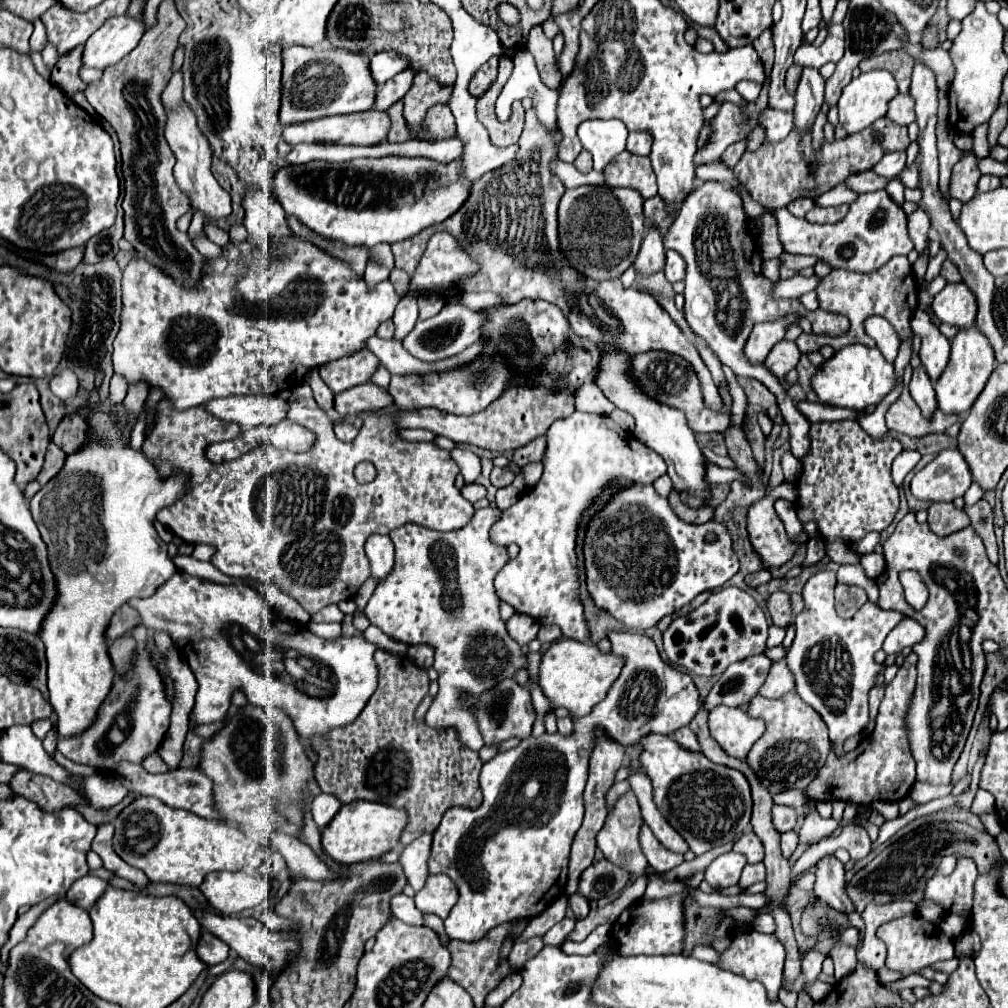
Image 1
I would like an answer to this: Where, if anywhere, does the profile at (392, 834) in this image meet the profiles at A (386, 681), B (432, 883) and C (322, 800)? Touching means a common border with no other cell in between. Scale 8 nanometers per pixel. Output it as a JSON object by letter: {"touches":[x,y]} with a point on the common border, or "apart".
{"A":{"touches":[386,805]},"B":"apart","C":{"touches":[332,818]}}

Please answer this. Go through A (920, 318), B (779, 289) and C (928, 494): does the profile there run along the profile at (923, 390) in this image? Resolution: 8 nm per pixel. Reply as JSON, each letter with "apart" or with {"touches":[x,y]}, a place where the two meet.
{"A":{"touches":[927,373]},"B":"apart","C":"apart"}

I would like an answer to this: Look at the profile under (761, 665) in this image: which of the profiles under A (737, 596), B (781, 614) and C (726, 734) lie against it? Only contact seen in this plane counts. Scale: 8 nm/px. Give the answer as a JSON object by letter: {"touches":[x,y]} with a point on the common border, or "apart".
{"A":{"touches":[741,660]},"B":"apart","C":{"touches":[724,705]}}

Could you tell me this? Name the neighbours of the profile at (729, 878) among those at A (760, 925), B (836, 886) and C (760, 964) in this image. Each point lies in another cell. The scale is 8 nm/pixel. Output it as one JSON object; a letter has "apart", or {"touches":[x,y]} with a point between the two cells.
{"A":"apart","B":"apart","C":"apart"}

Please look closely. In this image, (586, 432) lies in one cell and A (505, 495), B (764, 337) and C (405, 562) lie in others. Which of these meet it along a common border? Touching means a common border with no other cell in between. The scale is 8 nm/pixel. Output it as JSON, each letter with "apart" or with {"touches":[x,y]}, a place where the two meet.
{"A":{"touches":[515,501]},"B":"apart","C":{"touches":[489,531]}}

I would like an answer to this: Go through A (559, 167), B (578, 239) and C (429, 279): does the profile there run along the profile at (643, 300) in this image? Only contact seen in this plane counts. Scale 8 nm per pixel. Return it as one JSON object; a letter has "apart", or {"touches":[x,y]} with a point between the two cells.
{"A":{"touches":[556,174]},"B":{"touches":[565,257]},"C":{"touches":[459,246]}}

